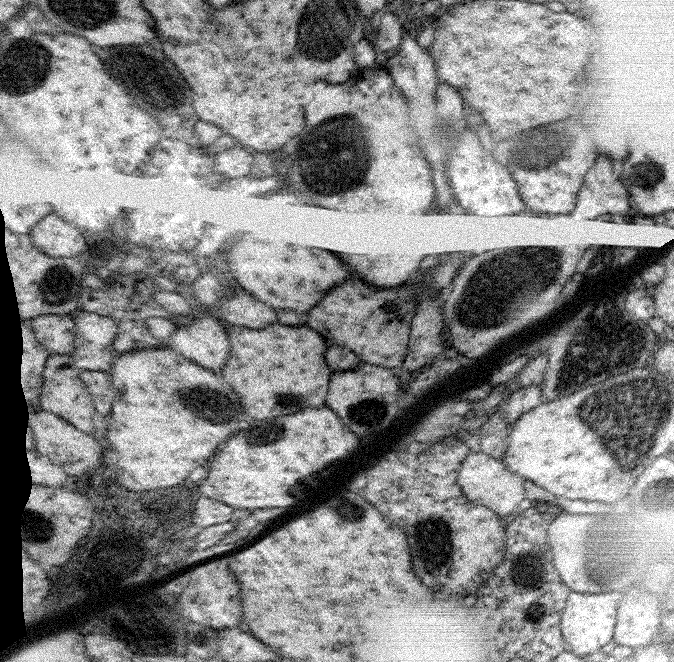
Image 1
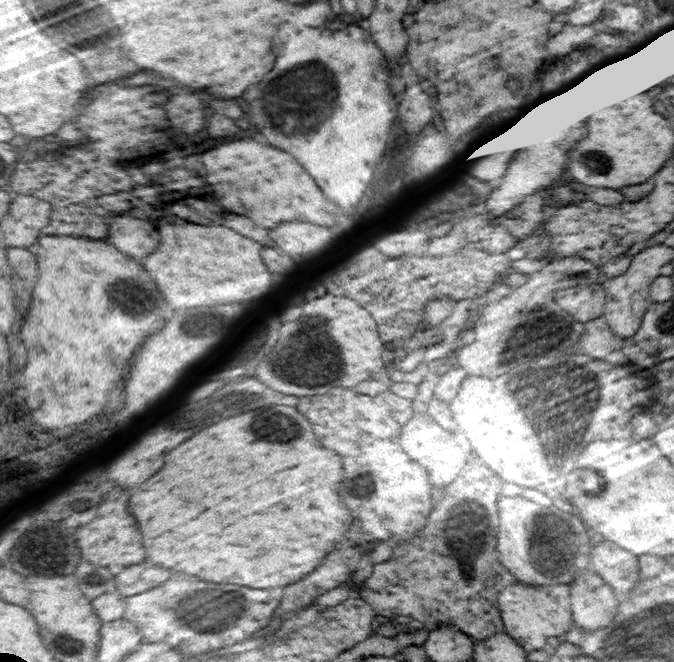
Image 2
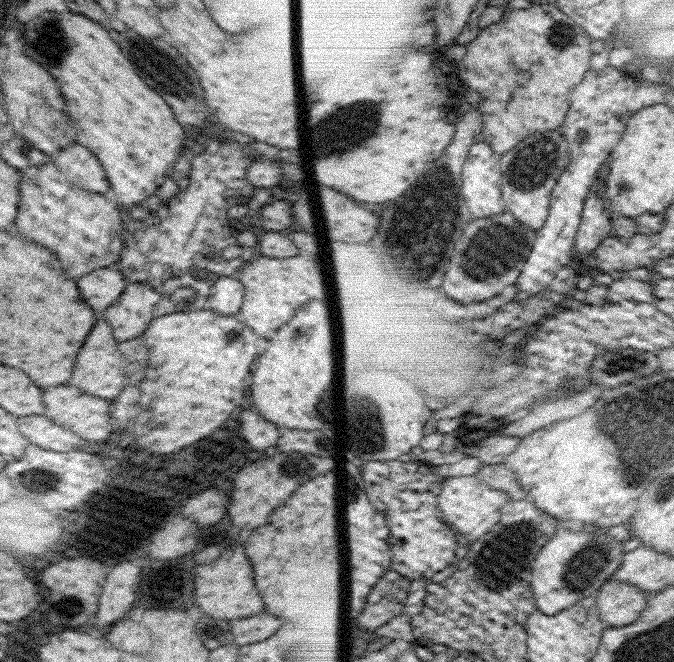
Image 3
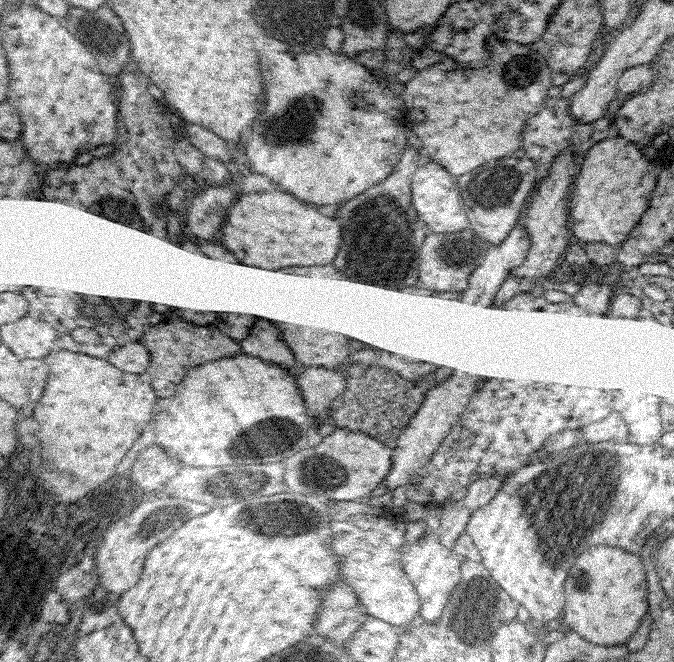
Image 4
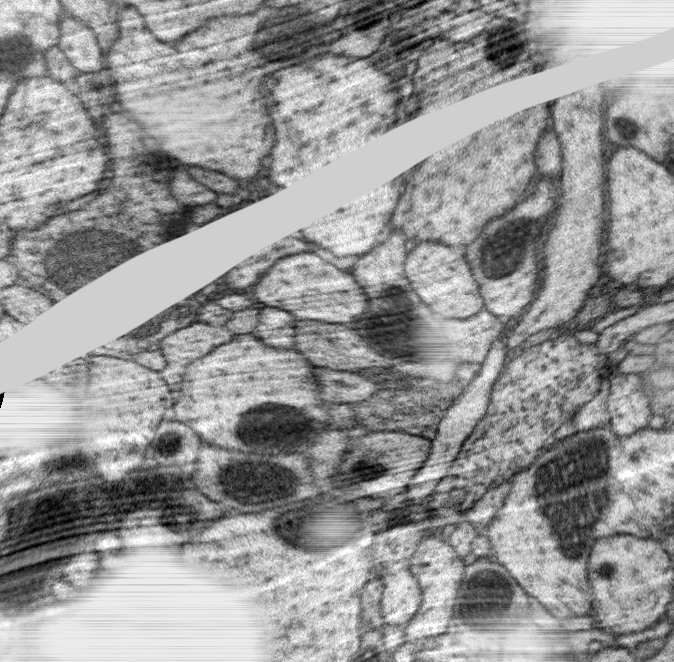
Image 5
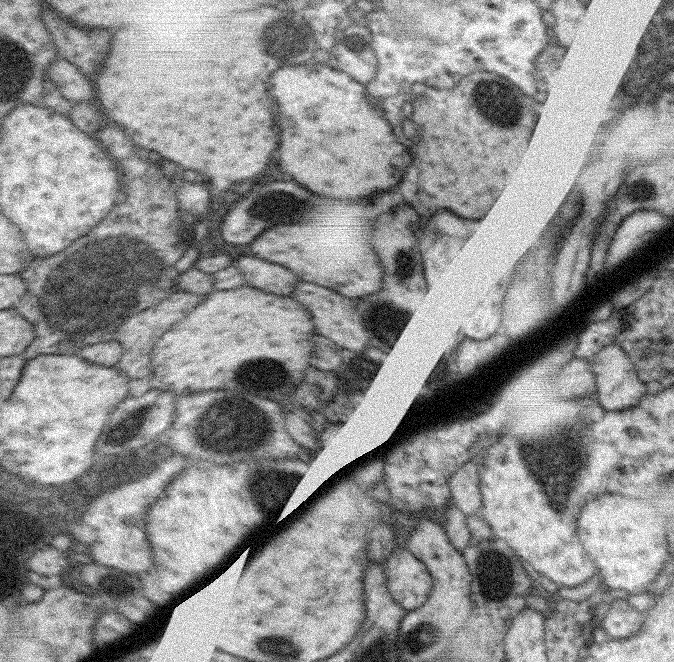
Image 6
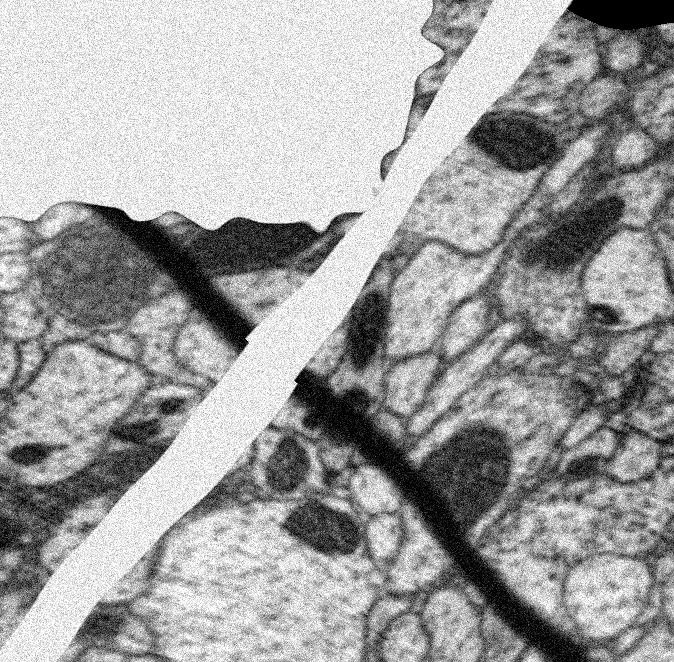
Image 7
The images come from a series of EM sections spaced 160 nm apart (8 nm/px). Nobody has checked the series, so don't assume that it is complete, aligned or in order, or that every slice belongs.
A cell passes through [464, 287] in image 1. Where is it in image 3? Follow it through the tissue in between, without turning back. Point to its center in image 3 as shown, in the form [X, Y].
[490, 256]

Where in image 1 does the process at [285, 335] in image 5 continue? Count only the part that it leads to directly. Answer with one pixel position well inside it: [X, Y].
[365, 400]

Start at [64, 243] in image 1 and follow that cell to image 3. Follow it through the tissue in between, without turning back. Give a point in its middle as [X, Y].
[81, 166]

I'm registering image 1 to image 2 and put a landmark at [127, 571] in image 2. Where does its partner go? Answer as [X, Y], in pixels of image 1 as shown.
[229, 643]

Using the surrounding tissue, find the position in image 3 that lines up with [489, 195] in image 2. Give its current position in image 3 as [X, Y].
[543, 230]

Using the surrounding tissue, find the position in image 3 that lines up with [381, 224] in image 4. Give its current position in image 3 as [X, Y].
[427, 221]

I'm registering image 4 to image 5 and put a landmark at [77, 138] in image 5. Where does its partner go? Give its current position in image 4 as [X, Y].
[95, 92]

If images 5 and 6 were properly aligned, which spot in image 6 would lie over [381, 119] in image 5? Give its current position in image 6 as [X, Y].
[386, 136]

